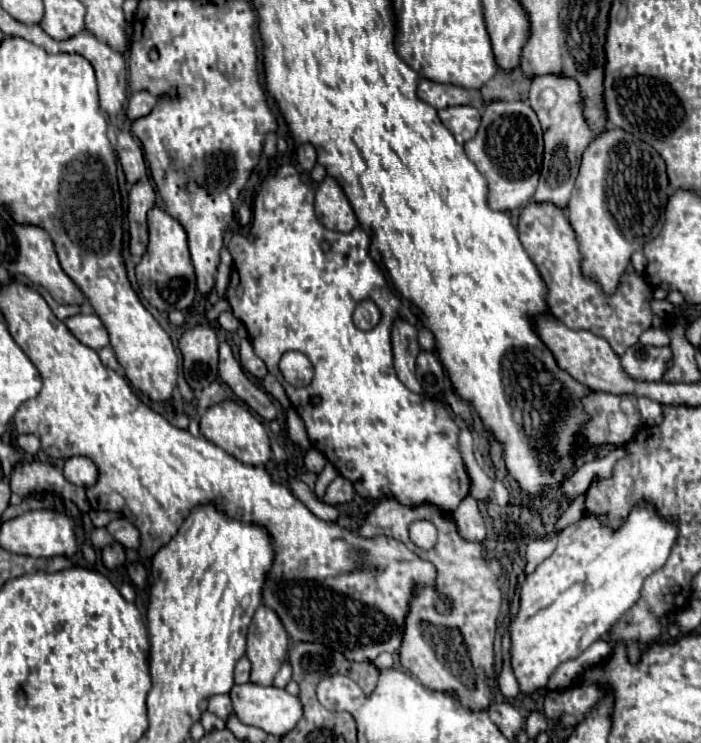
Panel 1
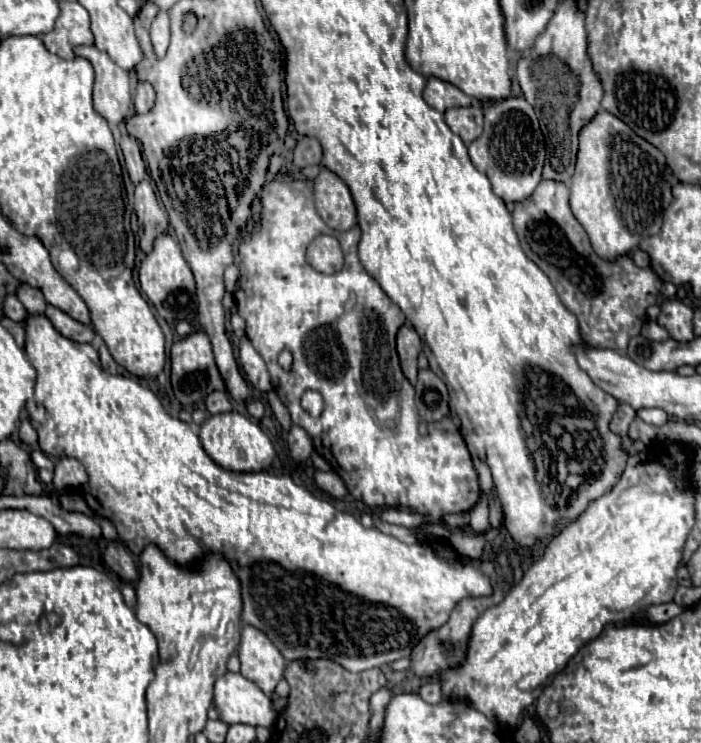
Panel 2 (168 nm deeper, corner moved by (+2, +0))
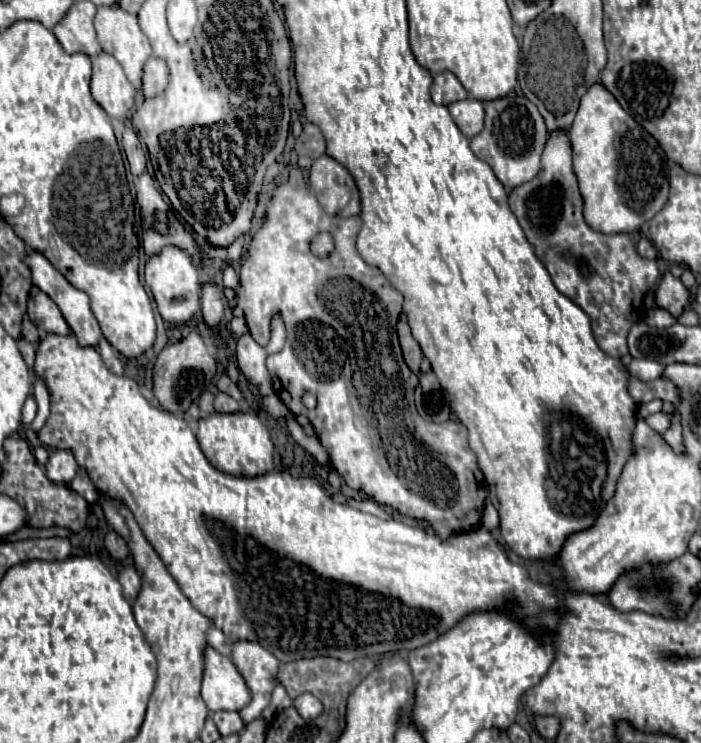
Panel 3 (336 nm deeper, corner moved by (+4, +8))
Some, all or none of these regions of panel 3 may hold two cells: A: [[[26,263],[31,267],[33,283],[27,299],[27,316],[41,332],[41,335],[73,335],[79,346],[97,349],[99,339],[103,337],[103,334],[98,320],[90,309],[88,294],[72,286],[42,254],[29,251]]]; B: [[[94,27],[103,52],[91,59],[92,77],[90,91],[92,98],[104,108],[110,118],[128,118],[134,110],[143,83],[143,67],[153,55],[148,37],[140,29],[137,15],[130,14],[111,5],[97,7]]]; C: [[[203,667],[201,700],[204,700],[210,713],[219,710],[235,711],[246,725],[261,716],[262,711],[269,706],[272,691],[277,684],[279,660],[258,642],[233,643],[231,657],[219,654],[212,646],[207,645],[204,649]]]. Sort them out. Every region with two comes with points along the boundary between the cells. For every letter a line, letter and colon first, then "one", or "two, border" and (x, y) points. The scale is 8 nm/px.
A: two, border (33, 286), (39, 287), (55, 304), (71, 334)
B: two, border (103, 52), (109, 53), (117, 61), (132, 87), (138, 93)
C: two, border (231, 657), (231, 662), (241, 675), (250, 697), (238, 712)

